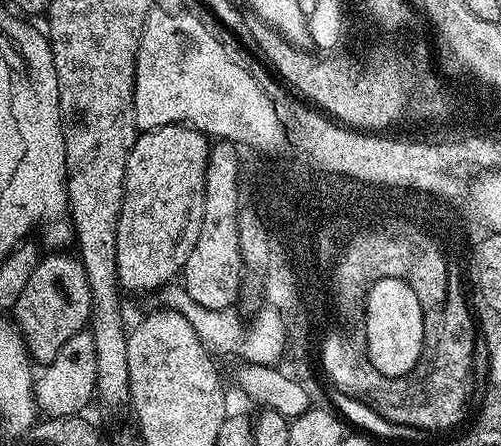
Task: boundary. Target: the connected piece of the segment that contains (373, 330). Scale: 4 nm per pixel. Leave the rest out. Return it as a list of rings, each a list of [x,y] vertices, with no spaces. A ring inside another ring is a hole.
[[[387,278],[376,281],[366,295],[366,337],[364,346],[372,365],[388,377],[409,376],[409,371],[422,359],[422,346],[427,346],[424,308],[404,280]]]

